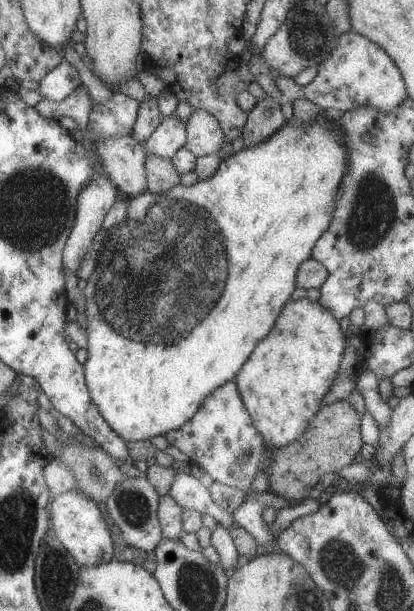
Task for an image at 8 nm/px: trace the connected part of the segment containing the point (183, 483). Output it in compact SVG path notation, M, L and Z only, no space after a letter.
M177 470L171 481L168 495L175 500L182 509L194 510L200 515L208 514L227 530L231 530L236 524L231 514L221 510L221 508L213 502L207 488L190 473L182 473Z

